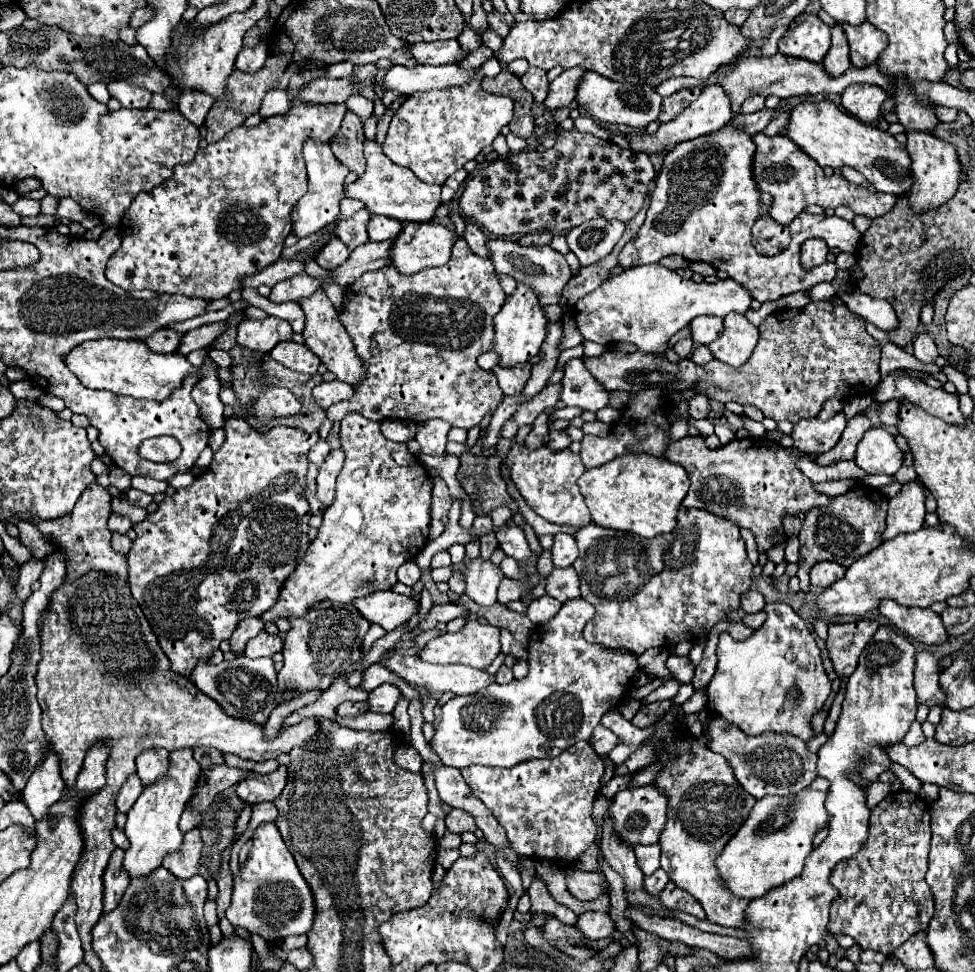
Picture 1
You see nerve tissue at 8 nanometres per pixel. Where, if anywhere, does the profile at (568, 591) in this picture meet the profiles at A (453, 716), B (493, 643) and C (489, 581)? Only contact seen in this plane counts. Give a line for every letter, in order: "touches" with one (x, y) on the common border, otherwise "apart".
A: touches (571, 599)
B: apart
C: apart

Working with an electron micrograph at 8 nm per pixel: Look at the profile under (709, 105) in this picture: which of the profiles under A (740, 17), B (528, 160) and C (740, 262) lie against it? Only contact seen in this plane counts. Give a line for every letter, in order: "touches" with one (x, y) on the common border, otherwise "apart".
A: apart
B: touches (639, 151)
C: touches (703, 134)

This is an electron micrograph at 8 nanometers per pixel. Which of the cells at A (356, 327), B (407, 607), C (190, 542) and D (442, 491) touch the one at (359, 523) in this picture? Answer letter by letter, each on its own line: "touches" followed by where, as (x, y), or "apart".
A: touches (363, 417)
B: touches (370, 593)
C: touches (286, 581)
D: touches (430, 498)

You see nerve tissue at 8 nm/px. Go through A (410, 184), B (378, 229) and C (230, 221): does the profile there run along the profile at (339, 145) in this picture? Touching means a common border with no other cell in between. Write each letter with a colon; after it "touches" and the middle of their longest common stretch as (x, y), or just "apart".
A: touches (364, 158)
B: apart
C: touches (339, 126)

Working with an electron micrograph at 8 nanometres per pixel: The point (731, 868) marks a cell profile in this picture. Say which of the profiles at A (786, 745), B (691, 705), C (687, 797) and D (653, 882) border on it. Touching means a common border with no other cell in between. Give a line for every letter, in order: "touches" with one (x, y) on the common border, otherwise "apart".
A: touches (783, 796)
B: apart
C: touches (719, 854)
D: apart

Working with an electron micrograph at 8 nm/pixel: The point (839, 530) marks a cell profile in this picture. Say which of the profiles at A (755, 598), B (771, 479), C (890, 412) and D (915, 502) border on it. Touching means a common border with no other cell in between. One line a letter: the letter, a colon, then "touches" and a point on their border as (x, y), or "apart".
A: apart
B: touches (820, 506)
C: apart
D: touches (885, 520)

